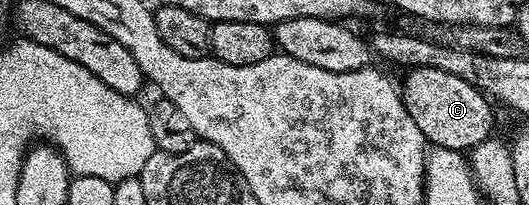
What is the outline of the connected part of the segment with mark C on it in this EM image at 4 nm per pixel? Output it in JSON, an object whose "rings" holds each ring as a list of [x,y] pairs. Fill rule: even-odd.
{"rings":[[[418,66],[409,69],[407,73],[404,86],[402,82],[402,97],[406,112],[410,112],[414,124],[418,124],[425,142],[441,150],[470,152],[475,146],[485,145],[493,137],[493,103],[488,95],[466,84],[462,76],[442,72],[442,68]]]}

